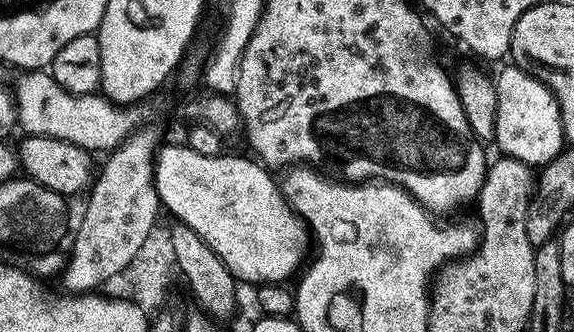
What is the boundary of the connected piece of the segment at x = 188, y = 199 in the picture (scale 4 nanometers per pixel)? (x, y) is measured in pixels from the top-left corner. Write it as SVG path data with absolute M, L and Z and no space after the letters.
M187 146L161 147L156 158L161 205L167 211L169 208L181 225L198 234L241 285L284 284L309 259L310 229L285 200L281 185L272 176L255 159L207 156Z

